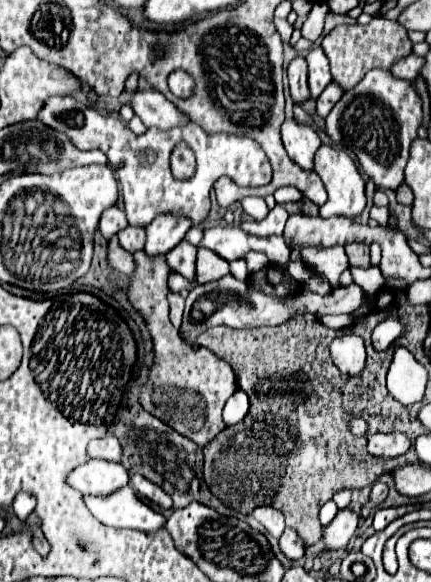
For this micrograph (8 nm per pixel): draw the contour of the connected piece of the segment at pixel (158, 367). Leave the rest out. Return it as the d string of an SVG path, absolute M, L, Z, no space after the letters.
M145 252L135 256L135 272L125 288L129 304L143 316L153 340L153 364L149 366L147 382L141 384L139 402L141 406L165 422L169 428L177 430L181 436L193 440L199 448L205 448L223 428L221 410L227 398L237 390L237 380L233 368L203 348L189 348L179 338L177 328L169 322L169 302L167 302L167 276L169 268L165 258L145 258Z

